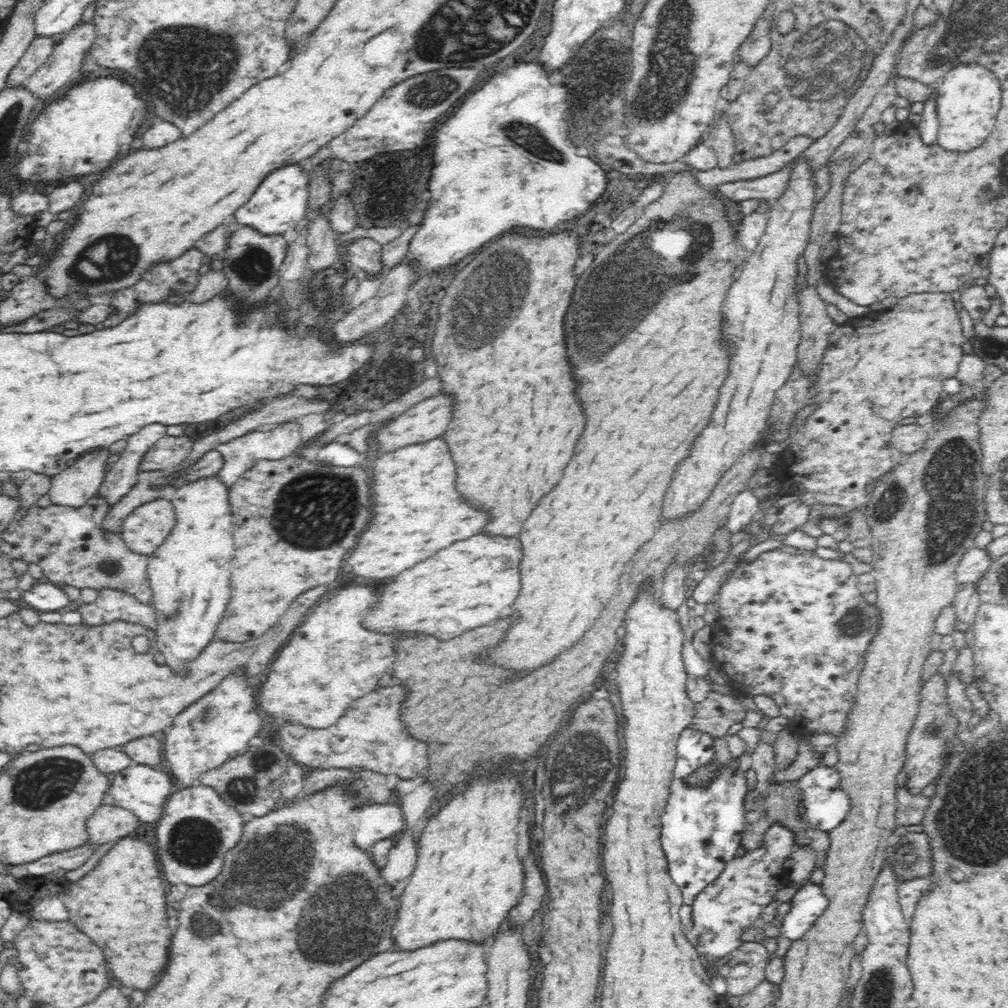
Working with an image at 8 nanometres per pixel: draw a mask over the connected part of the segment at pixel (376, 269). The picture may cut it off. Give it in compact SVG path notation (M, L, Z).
M358 238L348 246L350 262L354 266L366 271L367 274L376 275L380 278L382 271L381 250L383 245L370 240L370 238Z

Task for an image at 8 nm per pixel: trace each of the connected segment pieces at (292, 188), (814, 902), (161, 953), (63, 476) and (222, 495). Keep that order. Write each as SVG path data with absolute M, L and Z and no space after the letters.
M298 164L283 165L282 168L274 169L258 185L250 200L236 210L236 221L242 224L242 227L253 228L264 236L284 234L290 228L296 227L306 218L309 177L310 174L303 171Z
M808 882L798 889L790 904L790 912L784 916L779 930L784 938L796 942L810 931L818 918L829 908L830 900L824 896L820 884Z
M128 835L118 839L88 874L82 876L78 882L67 885L68 892L61 896L66 909L70 912L69 922L74 922L74 926L80 932L88 934L94 940L94 944L102 948L112 974L120 982L124 982L124 986L140 989L143 992L160 980L162 968L168 962L168 948L172 938L166 916L166 890L162 884L163 876L158 874L160 870L156 866L158 866L156 851L144 842L142 836L134 838Z
M107 449L84 454L72 466L52 477L48 493L52 504L80 508L96 496L106 478L106 460L110 455Z
M218 476L207 477L198 481L193 481L192 483L186 483L182 487L169 492L167 496L173 504L174 512L176 513L176 522L168 538L166 538L157 550L149 556L147 575L149 578L149 586L153 592L152 605L156 609L156 648L162 652L166 665L173 668L176 674L184 674L184 672L186 672L184 664L186 664L186 662L192 662L192 660L213 641L218 624L220 624L220 620L222 620L222 616L224 616L226 612L226 606L230 598L231 560L235 553L235 544L233 541L233 512L231 511L229 503L230 490L228 490L228 487L226 487L222 481L218 480Z

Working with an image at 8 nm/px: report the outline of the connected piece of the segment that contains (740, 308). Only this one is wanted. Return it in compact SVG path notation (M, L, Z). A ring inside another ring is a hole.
M798 157L790 172L788 188L768 210L767 226L756 250L740 267L732 288L722 304L722 338L730 346L730 376L720 388L718 404L706 430L694 440L690 458L686 458L664 500L664 516L684 516L710 496L718 480L741 458L768 426L773 400L797 363L800 344L799 292L796 294L798 257L809 241L815 211L814 170L805 158Z

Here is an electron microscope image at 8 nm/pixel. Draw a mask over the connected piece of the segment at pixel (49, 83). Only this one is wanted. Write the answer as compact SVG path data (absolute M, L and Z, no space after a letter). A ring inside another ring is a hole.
M79 21L72 30L62 34L62 38L56 43L52 54L46 59L44 64L38 67L25 83L25 88L29 90L43 104L48 98L62 88L65 84L74 82L81 75L81 66L84 64L85 52L90 50L92 43L96 38L95 26L93 21L90 23L81 23Z

